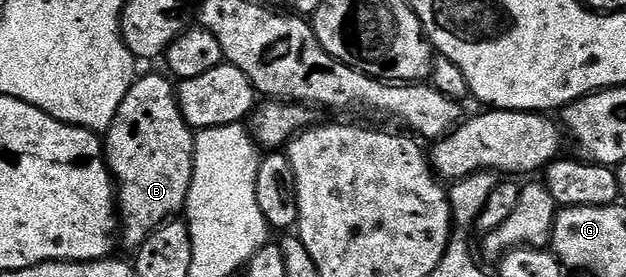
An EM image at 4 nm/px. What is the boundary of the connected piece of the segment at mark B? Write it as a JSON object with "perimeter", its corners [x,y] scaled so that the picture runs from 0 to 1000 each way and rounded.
{"perimeter":[[[257,264],[219,274],[165,498],[166,578],[185,675],[195,870],[211,906],[222,899],[252,816],[280,787],[286,773],[281,765],[299,744],[307,657],[310,469],[286,394],[283,310]]]}

